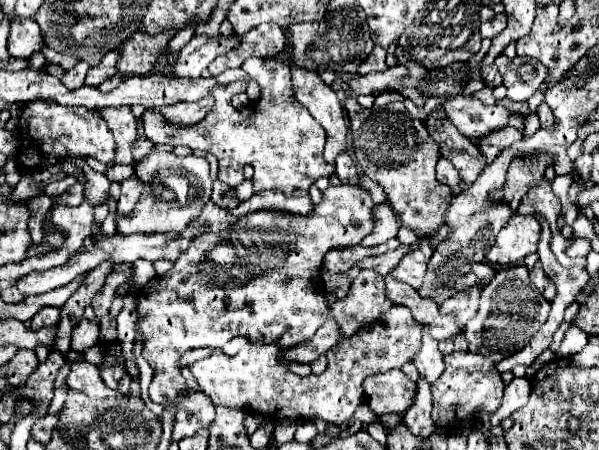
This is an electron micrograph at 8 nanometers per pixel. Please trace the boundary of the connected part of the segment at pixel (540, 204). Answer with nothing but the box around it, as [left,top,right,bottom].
[518,178,566,248]

